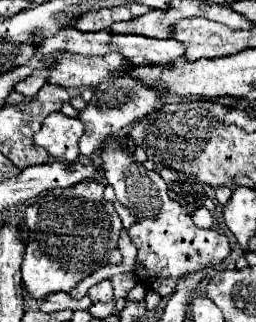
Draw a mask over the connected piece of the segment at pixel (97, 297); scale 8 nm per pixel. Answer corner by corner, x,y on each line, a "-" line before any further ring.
102,280
98,284
94,284
90,290
88,290
88,296
92,302
112,302
114,296
112,296
112,282
110,280

